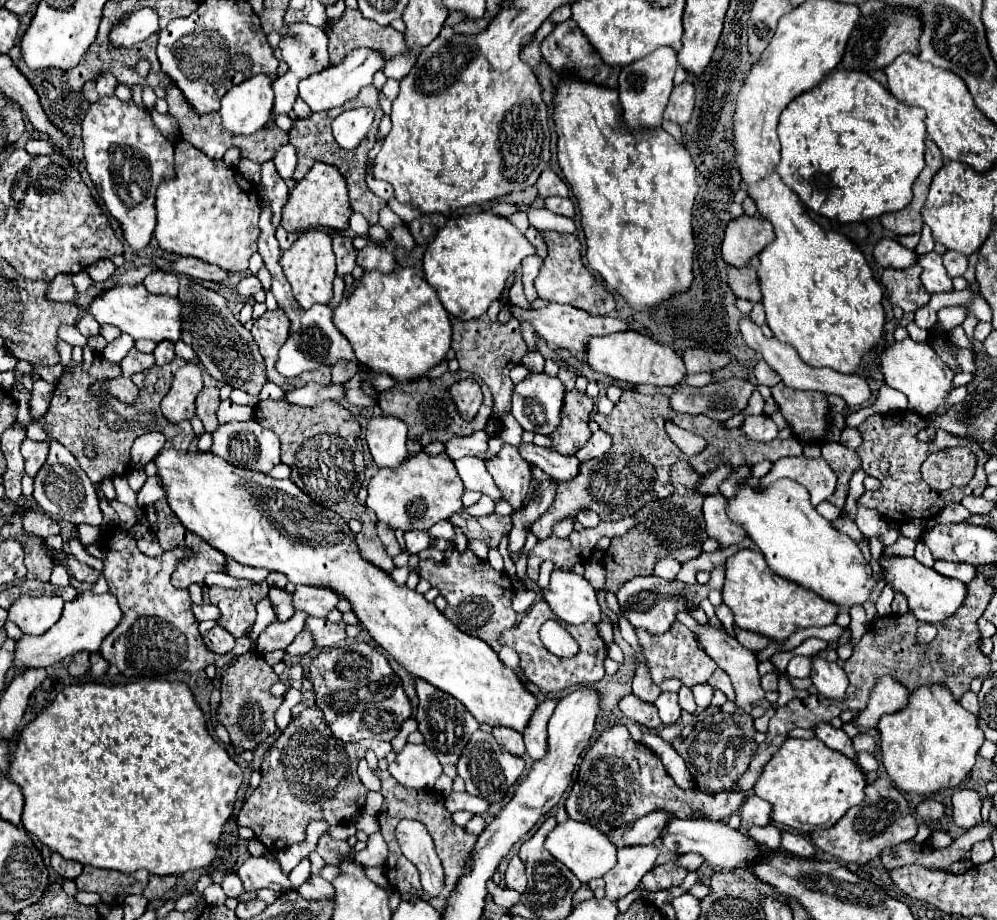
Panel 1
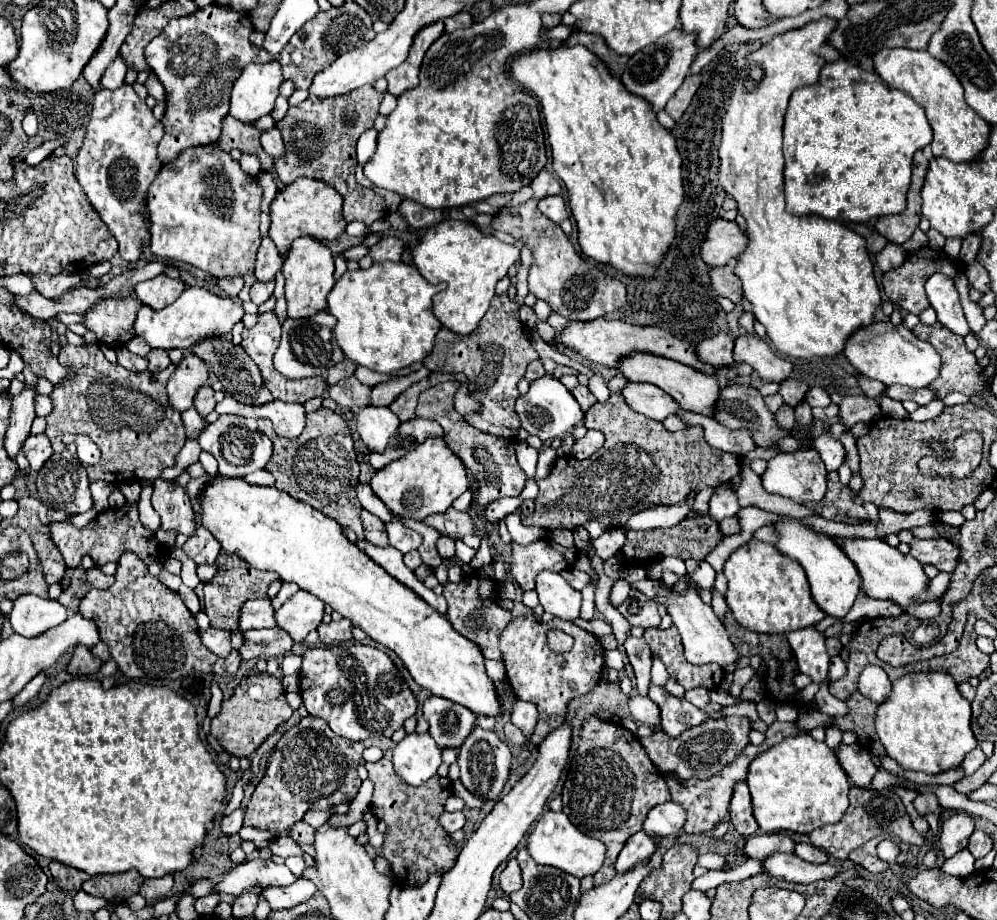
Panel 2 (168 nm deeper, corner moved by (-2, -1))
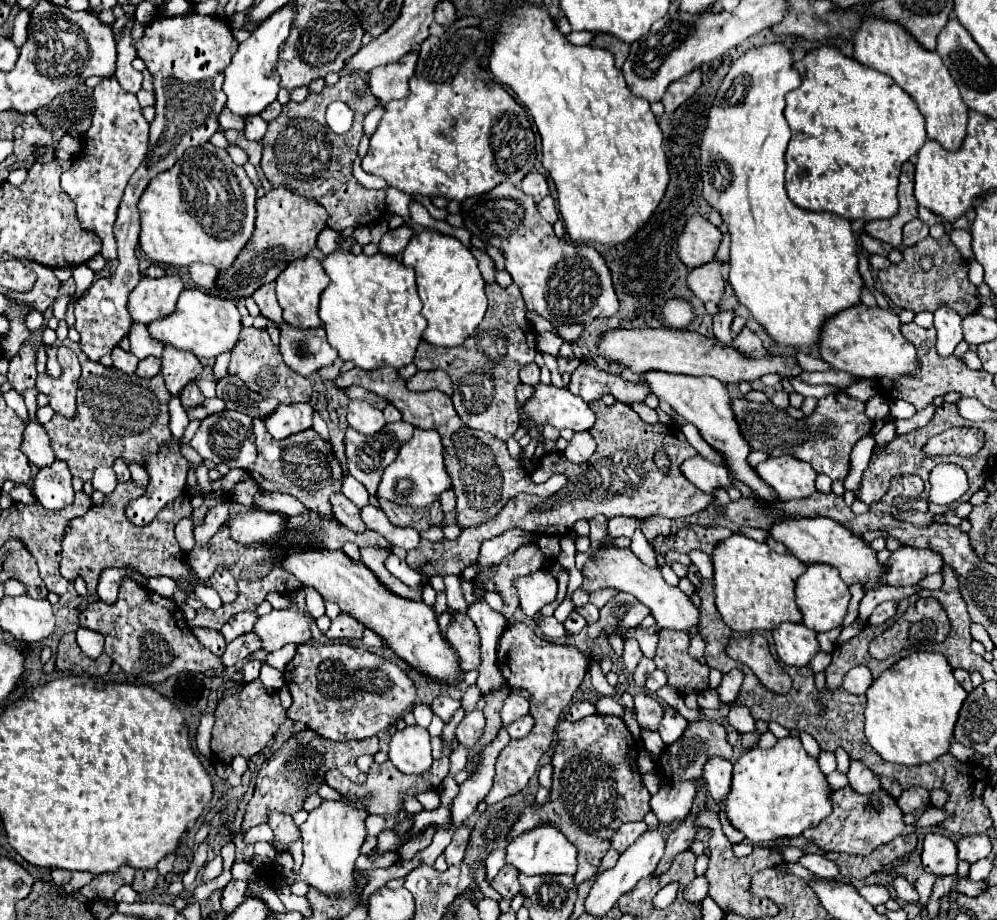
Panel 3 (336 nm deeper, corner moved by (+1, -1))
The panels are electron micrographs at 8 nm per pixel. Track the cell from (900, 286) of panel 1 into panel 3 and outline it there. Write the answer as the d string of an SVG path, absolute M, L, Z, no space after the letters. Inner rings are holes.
M945 232L943 240L935 240L935 238L927 236L919 244L905 248L901 264L891 264L887 270L879 272L879 280L881 280L879 284L881 284L881 292L899 308L913 310L913 312L923 312L923 310L935 312L935 308L939 308L939 306L949 306L959 316L965 316L965 314L973 314L981 308L981 302L977 298L977 288L969 282L967 270L969 270L967 260L963 260L961 252L957 250L957 246L951 242L949 234ZM921 256L933 256L935 264L929 272L923 272L919 268Z

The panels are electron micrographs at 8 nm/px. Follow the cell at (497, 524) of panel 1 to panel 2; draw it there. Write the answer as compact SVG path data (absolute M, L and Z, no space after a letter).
M448 508L442 514L428 516L424 522L450 538L464 538L466 534L476 534L474 518L468 512L458 512L454 508Z

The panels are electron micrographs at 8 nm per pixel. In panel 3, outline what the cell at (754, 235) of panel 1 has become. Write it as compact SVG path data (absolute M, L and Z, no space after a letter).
M691 216L677 238L677 256L687 268L697 268L715 258L719 242L719 228L701 216Z

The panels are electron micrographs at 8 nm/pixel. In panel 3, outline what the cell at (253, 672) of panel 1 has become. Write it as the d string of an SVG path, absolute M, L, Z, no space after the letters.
M261 680L249 682L245 686L227 688L217 702L215 726L211 734L211 750L225 764L229 764L229 760L235 756L251 758L267 746L267 742L273 738L273 734L285 720L287 714L279 702L277 690L265 688Z

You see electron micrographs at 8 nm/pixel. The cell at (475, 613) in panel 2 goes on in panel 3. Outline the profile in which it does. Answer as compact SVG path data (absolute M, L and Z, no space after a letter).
M453 614L453 622L445 632L445 640L457 652L459 666L465 672L479 668L479 632L471 618L465 614Z

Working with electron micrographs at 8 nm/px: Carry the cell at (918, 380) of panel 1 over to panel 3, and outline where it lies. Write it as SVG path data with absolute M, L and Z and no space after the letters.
M865 304L845 308L823 322L821 340L819 340L819 356L829 366L849 372L857 378L891 378L893 380L893 378L911 374L917 368L915 346L903 338L899 326L901 322L891 308L881 308L881 306L869 308Z

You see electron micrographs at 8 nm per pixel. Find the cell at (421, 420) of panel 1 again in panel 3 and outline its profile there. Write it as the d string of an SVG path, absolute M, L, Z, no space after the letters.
M429 370L429 372L417 372L415 376L411 376L407 380L407 388L411 390L443 390L447 396L451 396L453 388L451 388L451 380L445 372L441 370Z

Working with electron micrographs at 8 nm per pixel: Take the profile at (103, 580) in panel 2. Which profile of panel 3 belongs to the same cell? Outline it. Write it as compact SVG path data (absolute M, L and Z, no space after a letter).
M111 568L111 570L103 572L103 576L99 578L99 586L97 586L99 600L103 600L105 604L115 604L117 594L119 594L119 588L121 588L121 582L125 578L131 578L137 584L147 586L147 578L143 574L133 572L133 570L127 570L127 568Z

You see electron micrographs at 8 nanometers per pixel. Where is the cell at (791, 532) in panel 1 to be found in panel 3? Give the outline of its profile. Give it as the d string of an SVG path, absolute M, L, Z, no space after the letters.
M827 564L807 566L805 574L801 574L801 580L797 580L795 586L795 604L803 616L801 624L805 624L815 632L827 632L839 628L847 614L849 600L851 596L847 584L843 584L843 580L839 580L839 572L835 572L835 568L827 568Z

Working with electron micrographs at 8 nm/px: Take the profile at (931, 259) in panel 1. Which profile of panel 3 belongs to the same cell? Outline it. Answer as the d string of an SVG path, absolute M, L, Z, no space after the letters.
M943 306L935 312L935 330L937 330L937 354L941 358L947 358L953 354L955 346L963 340L963 330L961 330L961 316Z

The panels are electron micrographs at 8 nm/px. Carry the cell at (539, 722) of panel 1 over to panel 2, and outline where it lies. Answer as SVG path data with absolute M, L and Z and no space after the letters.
M518 700L512 708L512 724L518 726L530 740L536 730L536 724L538 724L538 708L530 702Z

